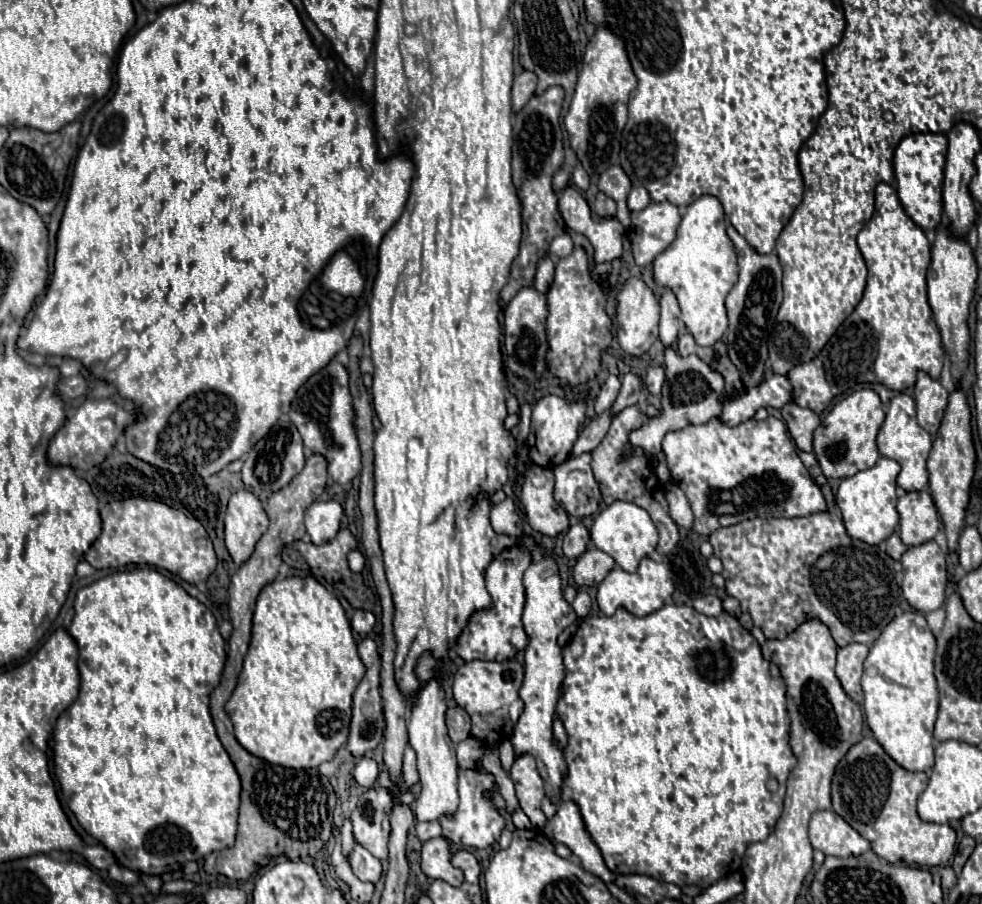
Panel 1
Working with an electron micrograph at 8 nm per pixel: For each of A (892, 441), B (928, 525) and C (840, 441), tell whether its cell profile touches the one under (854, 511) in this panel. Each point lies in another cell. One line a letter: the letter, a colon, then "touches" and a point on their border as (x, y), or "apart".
A: touches (898, 471)
B: touches (897, 511)
C: touches (862, 470)

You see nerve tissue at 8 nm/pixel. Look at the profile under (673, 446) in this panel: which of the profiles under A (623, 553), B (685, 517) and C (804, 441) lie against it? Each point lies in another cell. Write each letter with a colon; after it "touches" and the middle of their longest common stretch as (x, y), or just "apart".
A: apart
B: touches (688, 503)
C: touches (789, 432)

